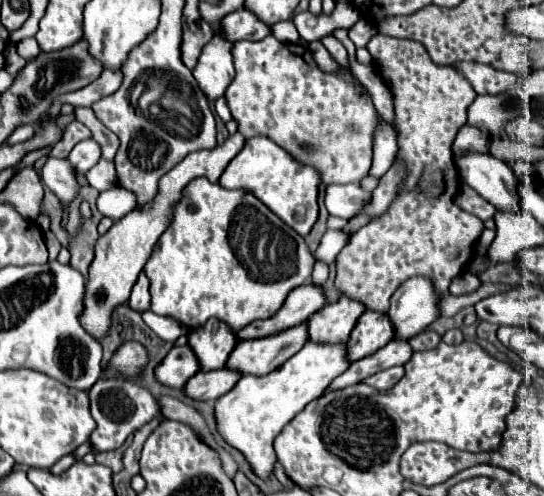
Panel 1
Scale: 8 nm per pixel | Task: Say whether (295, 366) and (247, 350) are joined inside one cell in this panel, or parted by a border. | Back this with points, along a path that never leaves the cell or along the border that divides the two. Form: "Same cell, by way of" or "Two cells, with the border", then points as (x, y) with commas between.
Two cells, with the border (241, 375), (265, 376), (265, 374), (277, 370), (291, 356), (297, 354), (308, 341)

